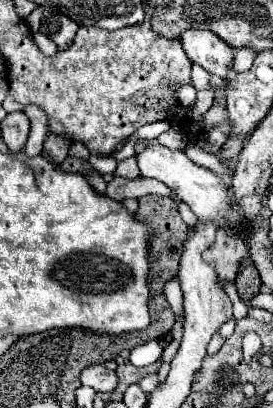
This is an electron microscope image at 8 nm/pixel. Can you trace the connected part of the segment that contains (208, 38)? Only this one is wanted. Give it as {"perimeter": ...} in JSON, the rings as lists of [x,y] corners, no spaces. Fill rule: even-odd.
{"perimeter":[[[190,29],[180,37],[186,55],[192,63],[204,67],[210,75],[230,79],[232,77],[232,63],[234,63],[234,47],[218,39],[216,33],[208,29]]]}

